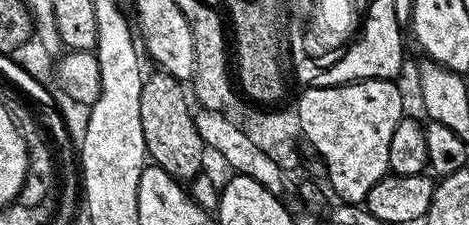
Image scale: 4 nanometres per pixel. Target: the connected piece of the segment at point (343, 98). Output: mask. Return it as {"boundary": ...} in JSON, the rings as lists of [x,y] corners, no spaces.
{"boundary":[[[364,79],[361,83],[342,83],[340,87],[306,86],[297,103],[297,119],[307,143],[314,146],[320,159],[326,165],[326,173],[338,200],[342,203],[364,204],[367,193],[384,175],[390,174],[389,154],[391,153],[391,133],[395,125],[406,114],[405,103],[401,100],[398,84],[391,79]]]}

